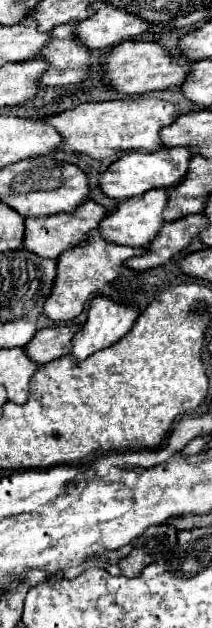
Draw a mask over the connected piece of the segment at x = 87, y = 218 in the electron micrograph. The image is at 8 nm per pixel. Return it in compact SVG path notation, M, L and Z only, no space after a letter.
M85 201L81 207L77 207L77 211L73 215L53 215L53 217L45 217L45 219L27 219L25 223L25 241L23 247L27 251L33 251L41 257L49 257L49 259L57 259L61 253L77 247L91 229L95 229L105 217L107 217L107 209L95 201Z

